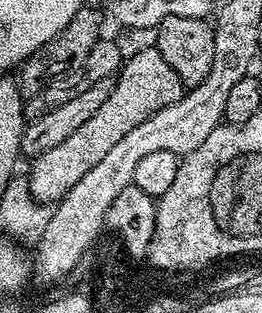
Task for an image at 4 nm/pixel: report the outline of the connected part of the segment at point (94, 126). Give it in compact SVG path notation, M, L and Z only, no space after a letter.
M157 47L146 49L143 53L134 53L134 57L123 60L122 66L115 76L110 97L98 108L98 113L85 121L79 129L74 129L62 145L54 145L52 149L46 149L41 155L31 160L32 172L26 175L26 182L30 193L36 198L36 202L45 205L56 205L69 189L78 184L90 169L97 165L130 129L142 125L146 117L154 117L158 109L166 109L166 105L174 105L186 94L184 82L170 69L166 57Z

